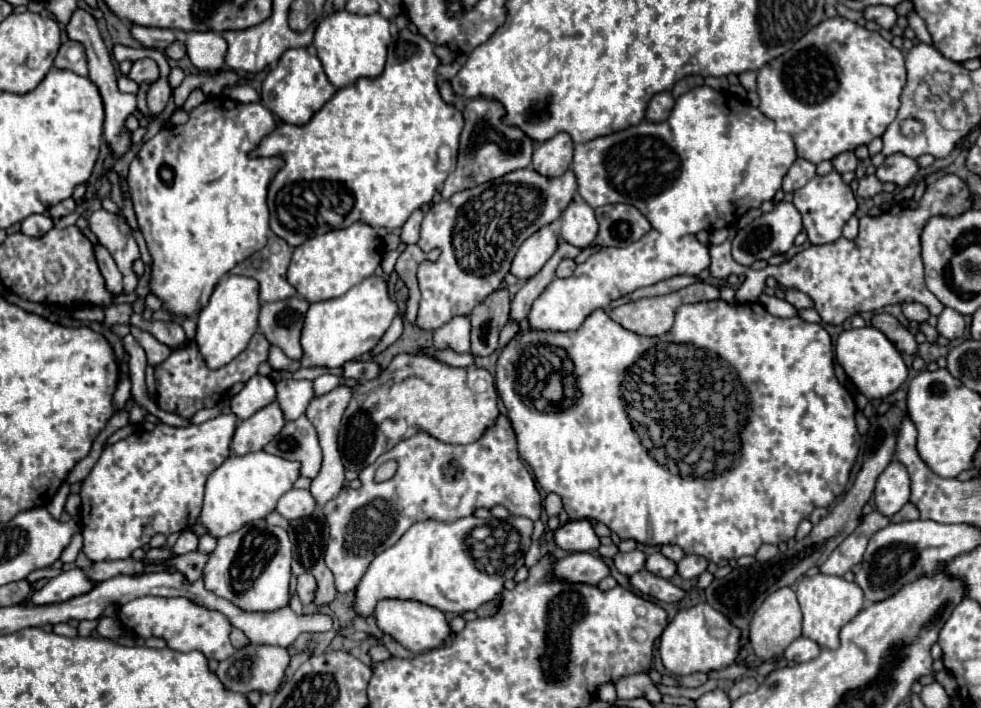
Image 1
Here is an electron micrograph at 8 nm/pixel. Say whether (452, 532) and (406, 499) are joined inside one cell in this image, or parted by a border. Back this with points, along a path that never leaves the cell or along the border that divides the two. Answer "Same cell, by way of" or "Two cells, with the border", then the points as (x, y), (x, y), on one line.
Two cells, with the border (367, 569), (371, 561), (380, 552), (395, 545), (415, 523), (427, 521), (427, 519), (440, 521), (441, 523), (453, 523), (453, 521), (474, 515)

